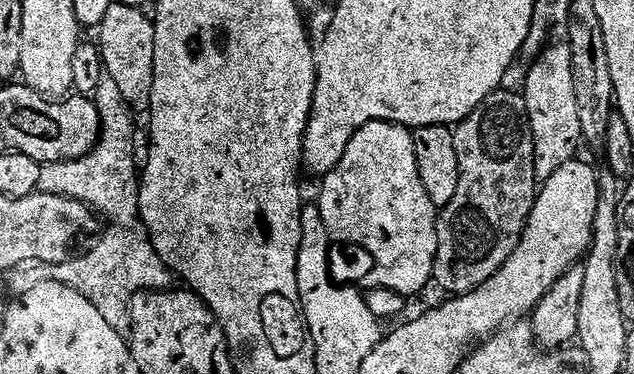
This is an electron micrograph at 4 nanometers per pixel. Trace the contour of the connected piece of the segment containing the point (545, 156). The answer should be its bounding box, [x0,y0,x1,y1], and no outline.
[522,44,582,184]

